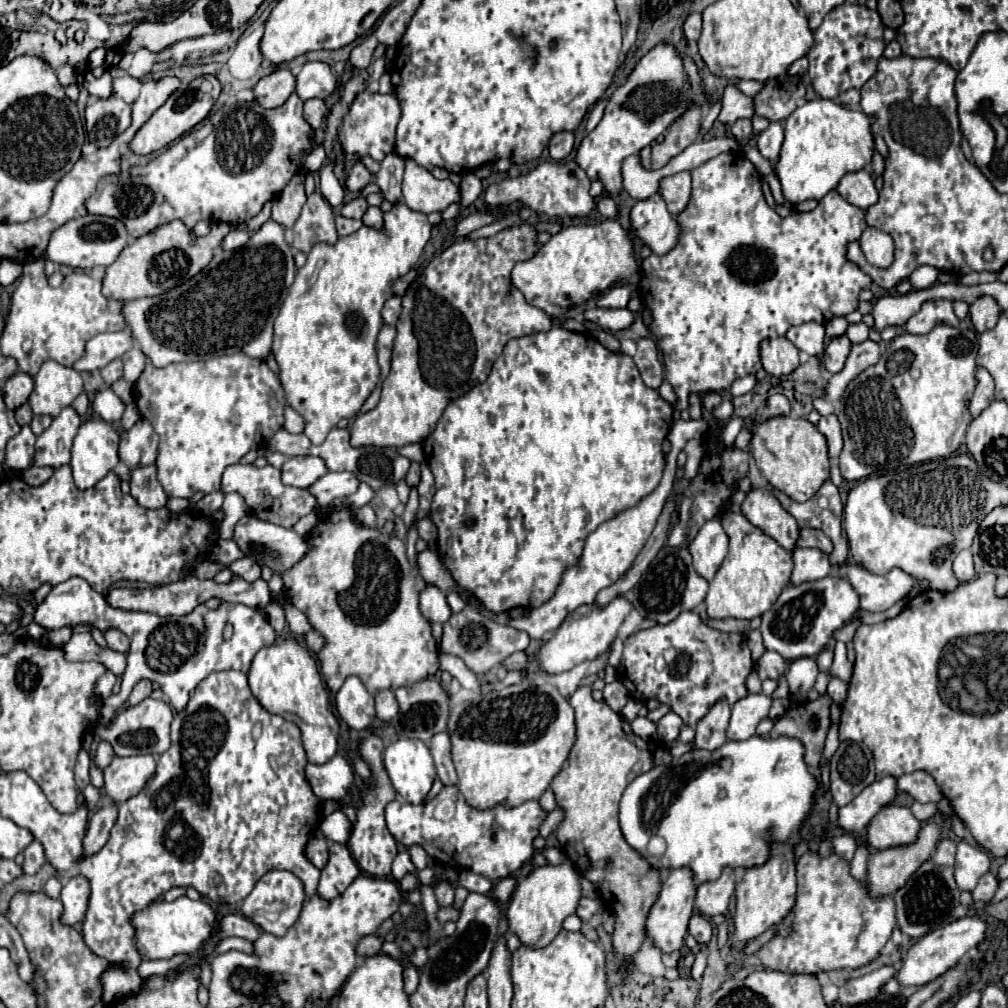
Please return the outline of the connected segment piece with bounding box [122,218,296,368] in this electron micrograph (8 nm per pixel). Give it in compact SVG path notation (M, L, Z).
M272 218L262 224L260 230L250 234L246 246L238 250L220 250L210 264L198 272L192 280L154 298L136 298L124 302L122 316L138 342L140 350L154 366L162 368L172 362L184 360L208 360L212 356L244 352L252 358L266 358L272 346L272 322L278 314L280 300L284 296L284 276L296 272L292 248L284 240L284 226Z

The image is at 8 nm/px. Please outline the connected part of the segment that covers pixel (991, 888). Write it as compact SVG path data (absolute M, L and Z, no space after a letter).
M988 872L988 874L984 874L980 878L978 886L972 890L972 898L974 898L974 902L978 902L978 900L990 902L992 896L996 894L996 890L998 890L998 880L996 880L996 876L992 872Z

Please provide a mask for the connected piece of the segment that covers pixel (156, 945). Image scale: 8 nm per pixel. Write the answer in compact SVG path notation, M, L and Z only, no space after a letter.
M180 896L174 902L154 902L132 918L136 926L136 948L148 960L172 958L176 954L194 954L212 938L218 926L218 914L206 900L190 900Z

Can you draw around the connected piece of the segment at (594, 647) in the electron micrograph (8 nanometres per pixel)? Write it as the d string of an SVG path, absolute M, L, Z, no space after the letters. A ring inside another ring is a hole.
M616 596L604 608L600 608L598 604L584 604L572 614L568 614L568 618L558 628L558 632L538 650L538 662L542 670L548 674L560 674L584 660L594 660L602 652L606 652L610 644L616 640L618 628L624 622L624 618L630 614L630 610L632 604L624 596Z

